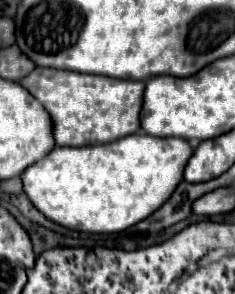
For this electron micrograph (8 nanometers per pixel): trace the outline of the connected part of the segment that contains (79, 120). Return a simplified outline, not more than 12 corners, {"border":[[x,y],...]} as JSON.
{"border":[[34,68],[56,146],[140,130],[144,82]]}

